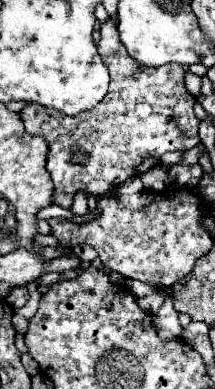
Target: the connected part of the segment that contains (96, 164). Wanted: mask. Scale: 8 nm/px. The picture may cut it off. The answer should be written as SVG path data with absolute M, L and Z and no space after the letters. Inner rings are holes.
M107 19L99 31L101 31L101 41L97 43L97 49L99 49L99 55L111 75L109 93L105 95L105 99L97 107L83 111L81 115L75 115L75 117L61 115L59 111L49 111L47 107L37 107L37 103L29 103L19 111L25 131L29 135L43 137L49 145L47 171L51 173L51 179L55 183L55 203L65 209L71 207L73 195L79 189L85 189L85 193L95 193L95 195L103 193L103 191L111 191L113 187L121 185L125 179L139 177L147 169L155 167L163 153L187 151L187 149L199 145L199 119L193 113L195 99L185 89L183 67L177 63L169 63L165 67L145 67L145 65L137 63L135 59L131 59L123 47L123 43L119 41L117 25L111 19ZM75 151L85 151L89 161L85 165L73 163L71 155Z

